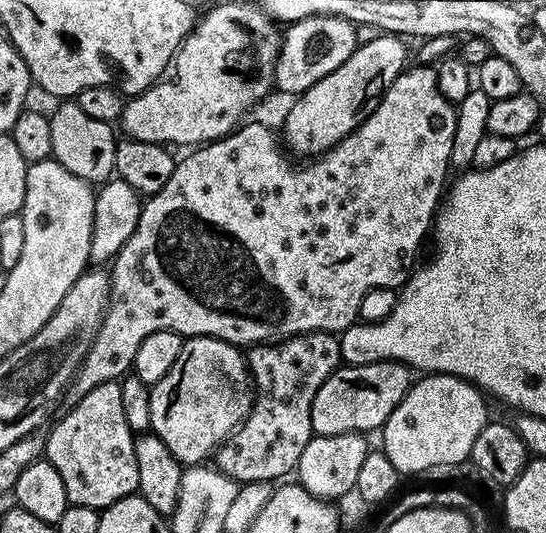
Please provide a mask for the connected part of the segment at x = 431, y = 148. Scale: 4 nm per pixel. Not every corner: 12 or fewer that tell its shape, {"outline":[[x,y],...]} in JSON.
{"outline":[[434,65],[295,167],[175,163],[110,263],[77,403],[145,336],[356,325],[416,269],[456,107]]}

